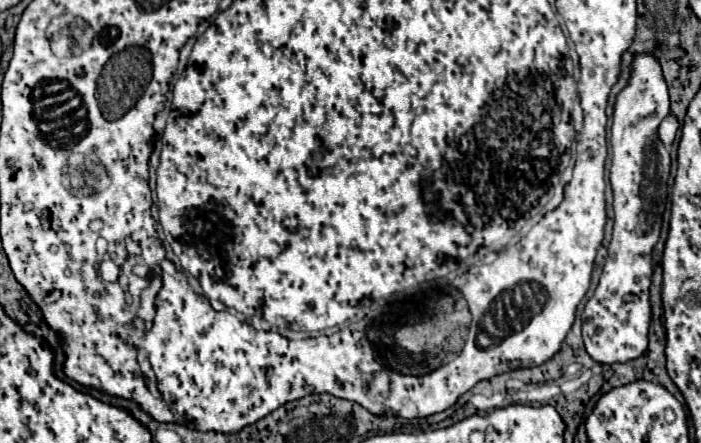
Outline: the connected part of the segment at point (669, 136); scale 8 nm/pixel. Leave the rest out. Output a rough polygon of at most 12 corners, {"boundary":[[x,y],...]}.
{"boundary":[[673,114],[659,124],[659,140],[671,146],[679,122]]}

